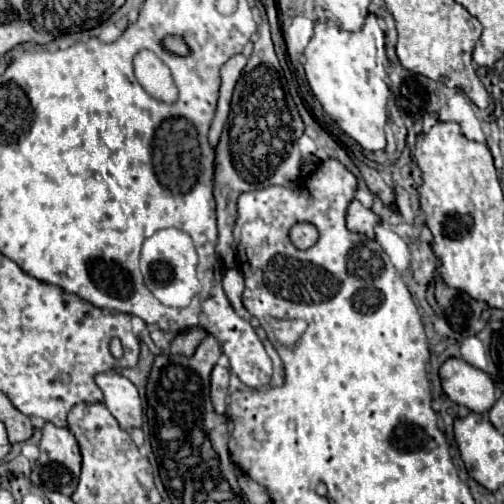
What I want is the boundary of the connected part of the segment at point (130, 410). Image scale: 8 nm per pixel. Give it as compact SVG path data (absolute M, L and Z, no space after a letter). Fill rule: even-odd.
M104 372L96 376L96 384L104 392L104 404L120 428L130 430L142 426L142 402L136 386L128 378L116 372Z

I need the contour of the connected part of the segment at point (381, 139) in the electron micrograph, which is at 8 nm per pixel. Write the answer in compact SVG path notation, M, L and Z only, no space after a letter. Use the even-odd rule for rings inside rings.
M368 16L366 26L360 32L344 32L342 28L318 22L314 26L314 36L310 38L304 56L306 56L306 80L322 104L324 112L364 150L376 152L386 148L386 100L390 96L388 84L376 74L376 40L374 30L376 18Z

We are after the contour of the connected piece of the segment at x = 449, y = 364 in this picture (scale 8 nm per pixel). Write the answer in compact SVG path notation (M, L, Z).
M448 358L440 366L440 380L446 396L472 412L488 412L496 402L490 376L460 358Z

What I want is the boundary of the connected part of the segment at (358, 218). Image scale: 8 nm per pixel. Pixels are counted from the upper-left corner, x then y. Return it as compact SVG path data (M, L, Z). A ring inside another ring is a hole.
M352 200L352 204L348 204L346 224L352 232L360 232L368 238L374 238L374 226L378 224L378 216L370 208L362 206L358 200Z

